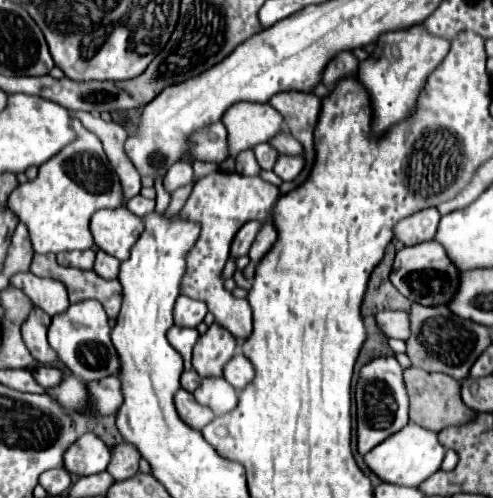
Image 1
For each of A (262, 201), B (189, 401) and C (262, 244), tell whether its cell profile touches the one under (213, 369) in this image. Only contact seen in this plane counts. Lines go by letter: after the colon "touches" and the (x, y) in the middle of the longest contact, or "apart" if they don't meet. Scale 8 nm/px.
A: touches (225, 327)
B: apart
C: apart

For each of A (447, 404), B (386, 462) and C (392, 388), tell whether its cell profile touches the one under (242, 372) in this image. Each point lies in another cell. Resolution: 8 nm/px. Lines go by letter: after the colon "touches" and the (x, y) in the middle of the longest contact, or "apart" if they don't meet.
A: apart
B: apart
C: apart

